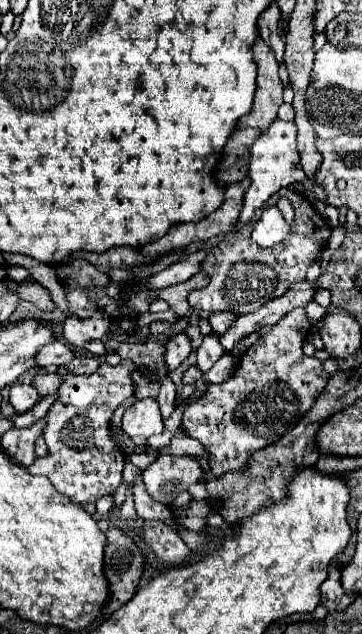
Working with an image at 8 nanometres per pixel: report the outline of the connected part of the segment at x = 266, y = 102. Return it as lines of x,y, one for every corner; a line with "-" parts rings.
256,39
252,51
258,65
256,97
252,111
240,119
238,129
258,127
264,131
276,119
278,107
282,105
282,81
278,77
278,61
274,59
272,49
262,39

